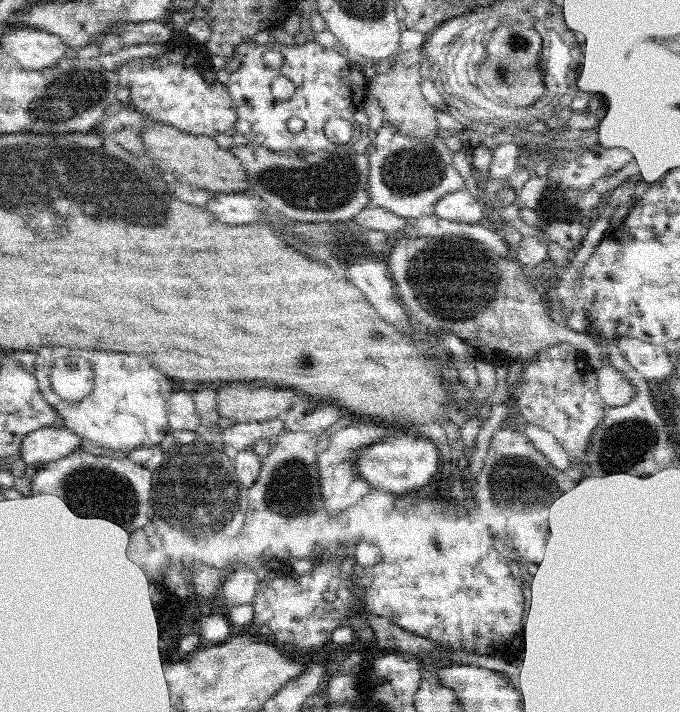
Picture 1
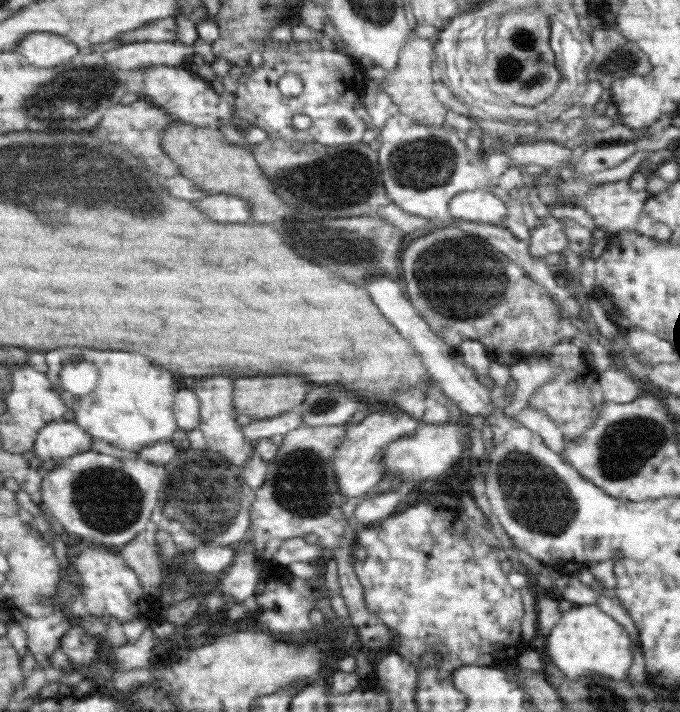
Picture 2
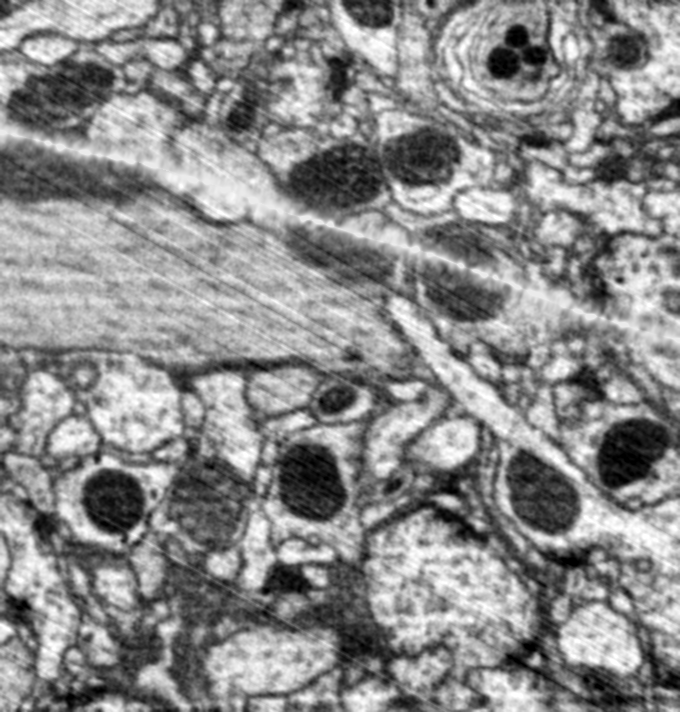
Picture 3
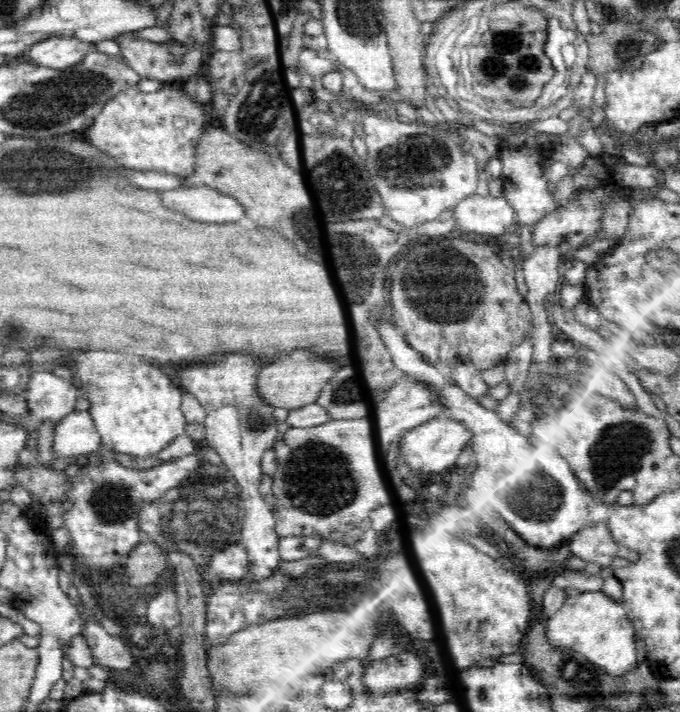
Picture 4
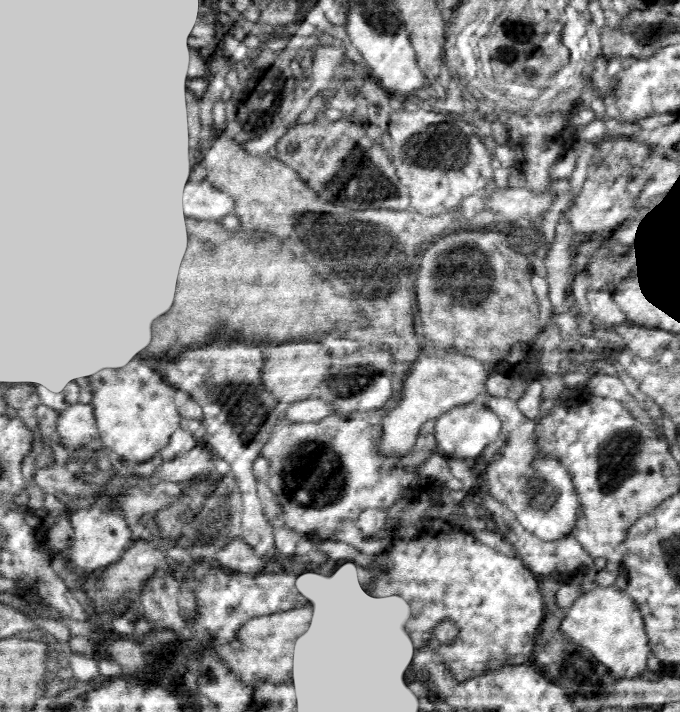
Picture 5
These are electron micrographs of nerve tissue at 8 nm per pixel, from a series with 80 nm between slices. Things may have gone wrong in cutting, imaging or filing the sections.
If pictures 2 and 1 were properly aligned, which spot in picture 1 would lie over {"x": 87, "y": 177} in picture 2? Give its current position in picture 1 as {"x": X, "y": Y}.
{"x": 81, "y": 178}

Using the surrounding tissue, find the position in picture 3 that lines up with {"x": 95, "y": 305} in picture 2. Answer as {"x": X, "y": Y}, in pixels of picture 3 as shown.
{"x": 100, "y": 306}

